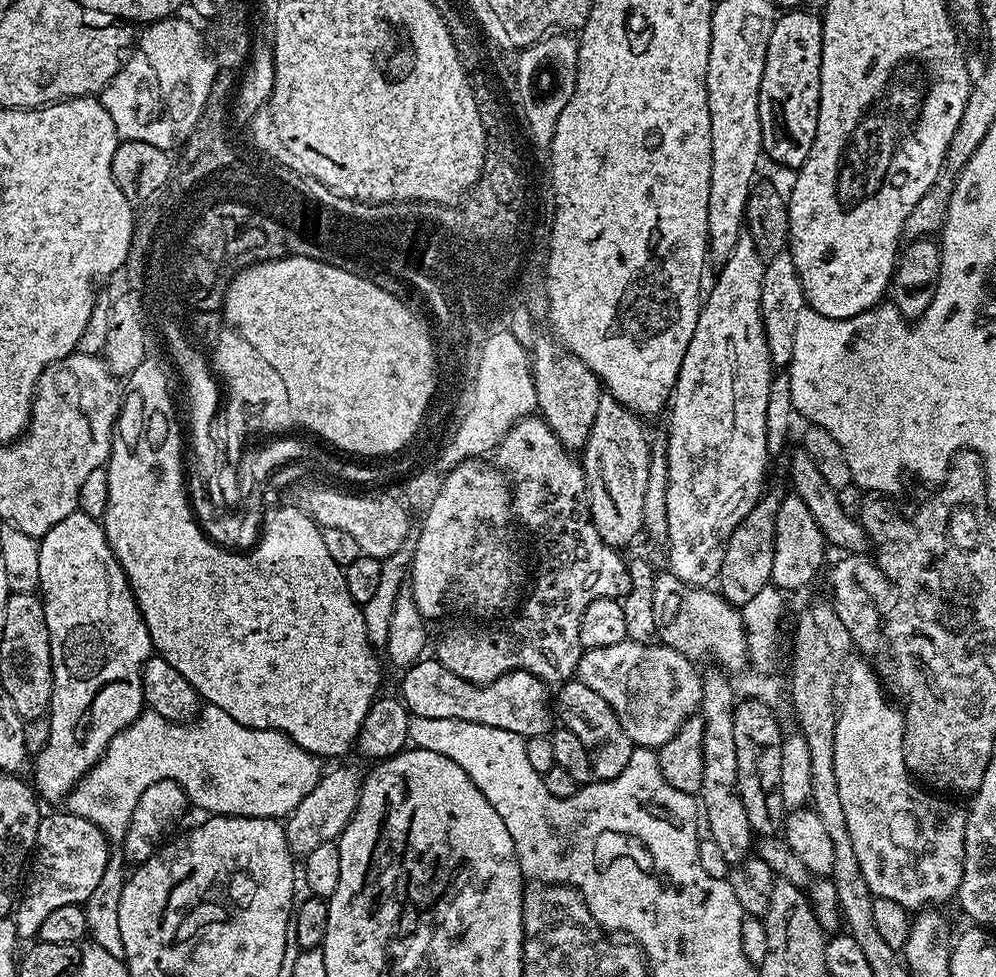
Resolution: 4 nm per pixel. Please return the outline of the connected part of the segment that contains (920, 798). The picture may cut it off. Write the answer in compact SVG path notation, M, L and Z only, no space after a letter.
M856 664L851 668L852 665L846 672L848 685L845 688L843 685L838 700L834 730L834 778L838 780L838 799L842 802L842 811L846 813L846 830L850 830L850 842L854 842L854 854L858 854L862 878L866 878L866 886L870 886L873 896L891 898L903 908L924 910L929 906L944 906L940 904L946 903L951 896L953 899L960 891L967 811L951 804L948 801L951 799L925 790L913 779L904 761L903 711L891 699L888 701L884 697L880 689L881 677L874 671L873 665L871 668L868 664Z

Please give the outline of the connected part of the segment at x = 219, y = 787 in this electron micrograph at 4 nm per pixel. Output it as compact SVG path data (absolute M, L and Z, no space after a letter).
M205 703L199 709L195 719L183 724L176 724L172 720L162 718L162 714L145 710L133 724L126 726L126 730L122 730L113 738L100 761L76 785L75 807L82 818L96 824L112 842L123 841L124 835L128 833L138 798L142 798L144 791L159 780L173 780L175 784L182 786L189 801L195 807L197 804L204 814L286 818L320 781L320 764L321 761L317 757L302 750L302 746L294 743L286 733L242 726L242 722L234 722L234 718L226 714L226 710L218 710L218 706L210 703Z

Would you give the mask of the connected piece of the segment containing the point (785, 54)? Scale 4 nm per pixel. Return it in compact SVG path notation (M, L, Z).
M788 10L777 15L776 25L770 34L770 46L766 46L766 58L762 70L762 86L758 90L758 118L762 126L763 155L784 168L798 170L814 146L814 134L818 130L820 109L820 71L822 70L822 30L824 21L812 10Z

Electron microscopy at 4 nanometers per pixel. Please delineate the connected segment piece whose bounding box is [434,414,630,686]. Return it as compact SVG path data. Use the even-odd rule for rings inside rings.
M536 414L517 421L494 449L494 463L507 476L512 489L513 517L521 529L524 527L532 535L532 544L536 547L536 577L533 580L531 577L530 591L522 607L515 613L516 620L509 622L505 632L441 634L434 652L435 659L466 682L484 685L510 671L529 671L552 686L573 679L582 651L578 626L582 622L582 614L586 614L586 606L598 598L622 598L630 590L630 574L625 557L620 557L623 555L611 548L602 534L598 534L588 509L588 479L584 476L584 466L577 457L575 460L572 456L575 455L562 446L562 442L558 442L554 430L550 430L548 423Z

